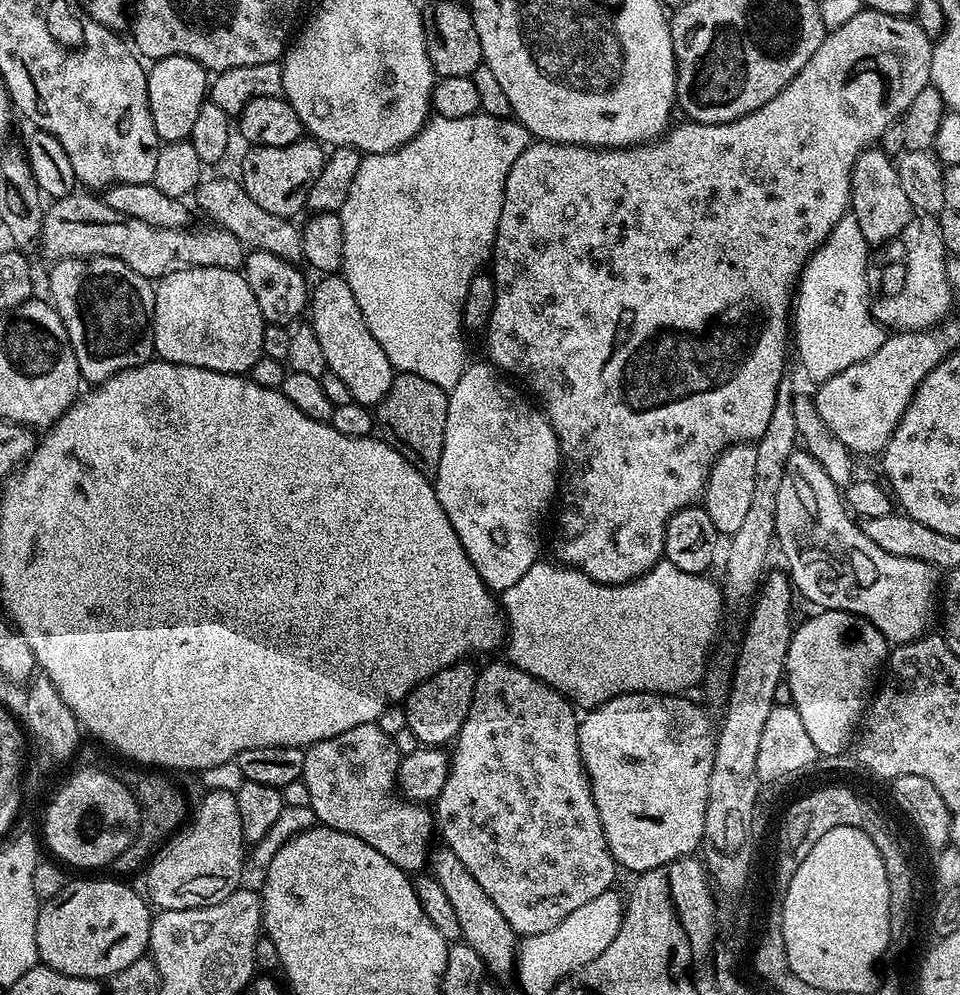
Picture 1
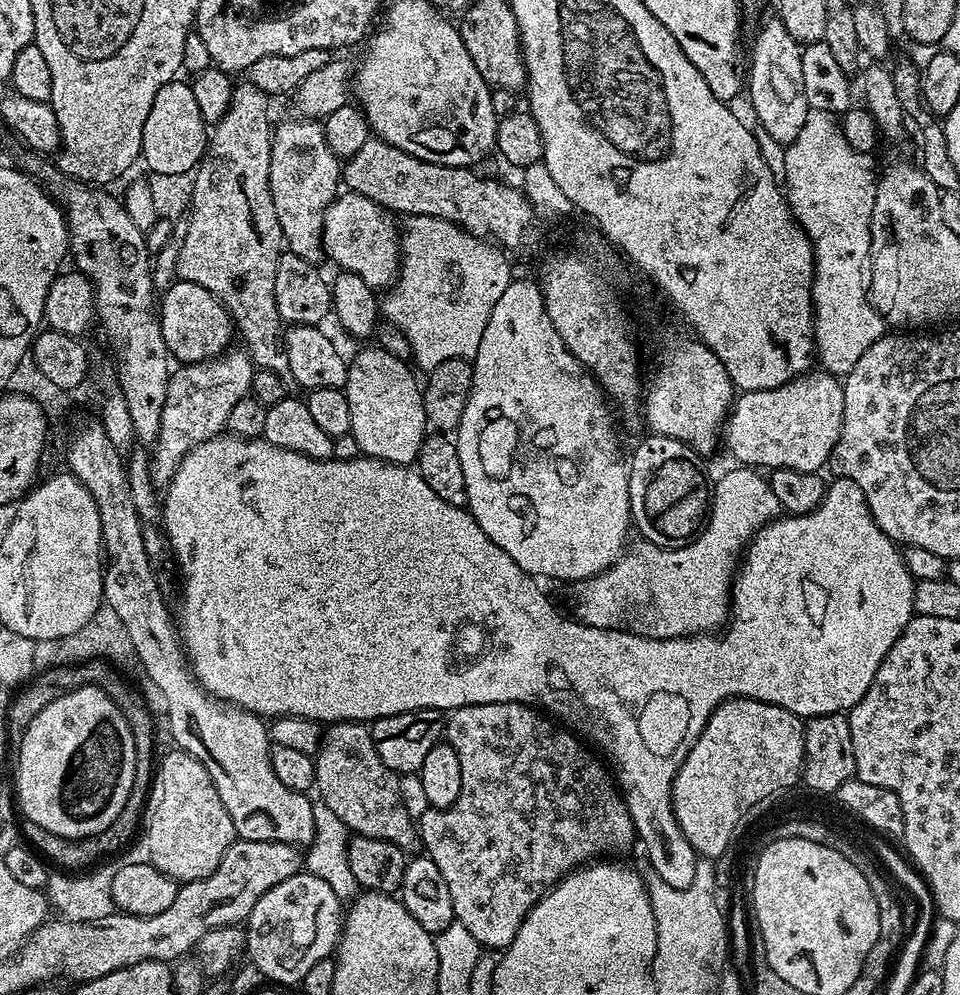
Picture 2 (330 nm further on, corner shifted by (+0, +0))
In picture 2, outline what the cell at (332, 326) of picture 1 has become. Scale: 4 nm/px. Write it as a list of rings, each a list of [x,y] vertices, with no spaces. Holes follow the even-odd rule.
[[[371,347],[362,349],[356,357],[348,360],[348,373],[343,389],[346,402],[350,402],[351,432],[363,455],[373,456],[375,460],[384,460],[388,464],[415,465],[418,450],[422,446],[424,437],[430,432],[421,385],[418,380],[416,384],[415,378],[412,377],[413,369],[411,367],[408,369],[409,365],[405,361],[390,354],[385,348]]]

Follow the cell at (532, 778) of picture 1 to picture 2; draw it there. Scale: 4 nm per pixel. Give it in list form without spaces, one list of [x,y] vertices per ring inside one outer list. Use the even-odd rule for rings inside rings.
[[[518,703],[475,704],[474,706],[455,709],[447,719],[445,737],[447,743],[458,754],[460,763],[462,763],[462,790],[458,798],[448,808],[431,807],[426,814],[418,818],[418,836],[421,845],[424,844],[425,853],[438,866],[442,878],[446,881],[446,886],[449,887],[456,916],[455,921],[462,924],[485,949],[497,948],[497,950],[503,950],[507,948],[513,938],[517,936],[521,923],[525,920],[525,916],[530,909],[541,900],[557,881],[563,879],[569,872],[603,857],[600,856],[602,854],[620,854],[632,844],[635,845],[636,842],[633,819],[630,818],[628,807],[626,807],[605,763],[602,760],[600,762],[575,733],[560,727],[541,713],[538,713],[538,715],[535,712],[537,711],[533,707]]]

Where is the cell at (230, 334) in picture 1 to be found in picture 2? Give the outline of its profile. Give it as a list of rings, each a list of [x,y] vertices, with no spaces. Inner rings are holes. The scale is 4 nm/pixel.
[[[177,279],[158,300],[158,315],[162,338],[168,347],[168,355],[181,365],[200,364],[203,360],[215,360],[229,351],[228,344],[234,340],[232,315],[202,286],[194,282]]]

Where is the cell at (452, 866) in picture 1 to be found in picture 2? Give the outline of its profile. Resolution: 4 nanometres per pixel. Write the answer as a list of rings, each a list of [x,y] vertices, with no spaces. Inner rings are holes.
[[[344,720],[340,724],[327,725],[314,759],[315,791],[319,799],[324,800],[326,806],[334,810],[335,816],[345,823],[349,833],[378,838],[405,850],[417,847],[418,824],[413,816],[406,814],[406,806],[402,806],[400,776],[390,771],[382,758],[378,758],[367,723]]]

